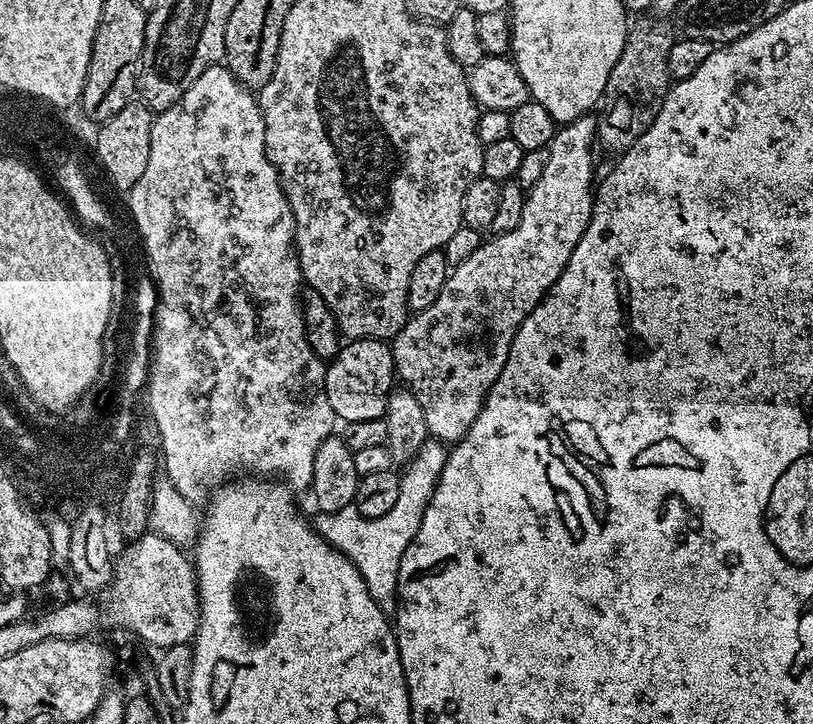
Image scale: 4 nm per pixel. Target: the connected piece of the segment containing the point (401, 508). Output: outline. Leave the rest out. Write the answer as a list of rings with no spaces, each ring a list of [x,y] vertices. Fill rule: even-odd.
[[[429,438],[422,450],[418,450],[416,459],[407,465],[408,477],[405,475],[400,481],[398,502],[394,502],[394,507],[382,514],[382,518],[366,518],[355,503],[350,503],[342,510],[317,515],[317,520],[314,520],[314,527],[321,538],[358,566],[358,574],[362,574],[370,594],[380,603],[380,609],[385,614],[393,611],[402,554],[406,554],[414,534],[418,532],[422,514],[428,509],[448,454],[449,449],[441,441]]]

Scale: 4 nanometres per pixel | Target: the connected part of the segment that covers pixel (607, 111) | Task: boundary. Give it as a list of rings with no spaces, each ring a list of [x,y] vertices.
[[[660,24],[649,28],[633,27],[629,31],[622,54],[610,70],[610,78],[604,87],[602,97],[603,116],[596,121],[596,138],[599,147],[608,152],[619,154],[625,152],[658,118],[658,110],[664,101],[664,95],[670,87],[668,75],[668,55],[674,39]]]

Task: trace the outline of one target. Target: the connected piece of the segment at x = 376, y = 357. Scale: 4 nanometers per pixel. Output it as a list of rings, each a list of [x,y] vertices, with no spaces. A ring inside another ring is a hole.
[[[348,340],[333,360],[327,361],[324,369],[326,398],[334,410],[337,421],[353,424],[367,420],[379,420],[386,410],[386,402],[394,387],[396,363],[392,361],[391,347],[383,340]]]

